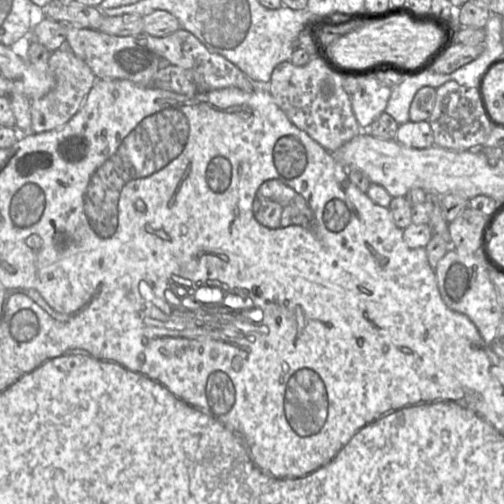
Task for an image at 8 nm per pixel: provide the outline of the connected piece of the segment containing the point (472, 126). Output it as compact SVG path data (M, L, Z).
M453 80L436 88L436 100L428 122L433 132L434 145L454 151L484 147L485 140L492 130L476 88L460 85Z

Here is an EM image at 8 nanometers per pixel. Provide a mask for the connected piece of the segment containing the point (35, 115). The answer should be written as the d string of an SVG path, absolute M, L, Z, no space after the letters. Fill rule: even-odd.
M56 50L52 52L48 60L48 69L53 73L56 83L54 88L43 97L31 102L31 133L42 133L60 128L66 124L80 109L86 96L95 84L97 77L91 68L72 50Z

